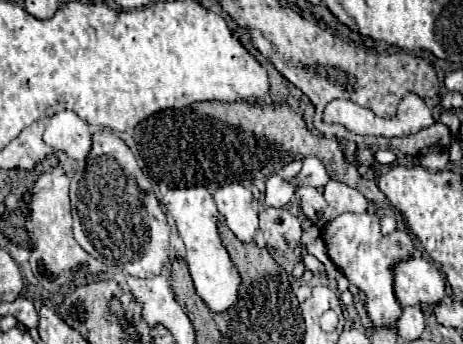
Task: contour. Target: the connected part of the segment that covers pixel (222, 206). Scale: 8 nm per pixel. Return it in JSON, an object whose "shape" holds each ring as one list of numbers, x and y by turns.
{"shape":[[233,182,215,192,217,210,225,216,229,230,241,240,251,242,257,230,257,200,243,184]]}

